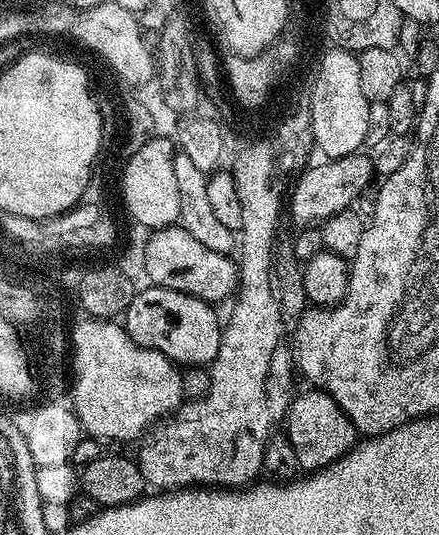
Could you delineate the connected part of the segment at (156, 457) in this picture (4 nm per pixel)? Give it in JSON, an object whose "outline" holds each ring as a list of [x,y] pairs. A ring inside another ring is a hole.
{"outline":[[[262,140],[263,142],[253,142],[250,144],[249,147],[247,145],[236,155],[236,161],[233,162],[231,166],[231,173],[233,175],[233,179],[235,180],[235,188],[239,188],[239,205],[243,207],[243,224],[241,225],[241,229],[239,231],[239,254],[241,250],[241,258],[239,257],[239,285],[235,291],[237,303],[233,306],[233,311],[229,314],[229,322],[227,318],[227,325],[222,329],[221,331],[221,343],[219,344],[219,352],[215,356],[215,360],[211,365],[208,367],[207,373],[209,373],[209,391],[206,392],[205,398],[201,398],[198,400],[198,402],[190,402],[186,401],[184,404],[182,404],[178,409],[175,411],[175,413],[172,416],[166,417],[164,421],[162,421],[160,424],[154,425],[152,429],[148,431],[140,439],[139,447],[137,450],[137,454],[135,453],[135,461],[137,463],[138,468],[141,469],[142,476],[145,478],[146,483],[150,487],[156,488],[158,491],[161,492],[168,492],[170,490],[179,490],[182,488],[244,488],[250,484],[256,483],[258,481],[259,475],[257,473],[261,474],[263,470],[263,464],[264,464],[264,450],[265,446],[268,444],[271,435],[274,433],[273,425],[280,423],[282,419],[284,419],[285,415],[289,412],[289,403],[291,401],[291,393],[289,394],[289,385],[293,382],[293,374],[295,378],[295,358],[294,355],[291,353],[291,342],[290,339],[287,337],[287,333],[284,328],[283,320],[280,319],[280,304],[277,301],[275,297],[275,282],[274,279],[271,277],[271,275],[274,273],[274,267],[275,267],[275,245],[273,246],[273,237],[277,234],[277,220],[279,218],[279,214],[283,212],[283,198],[281,202],[281,194],[279,191],[277,191],[277,168],[278,168],[278,159],[275,155],[275,150],[272,145],[268,141]]]}

